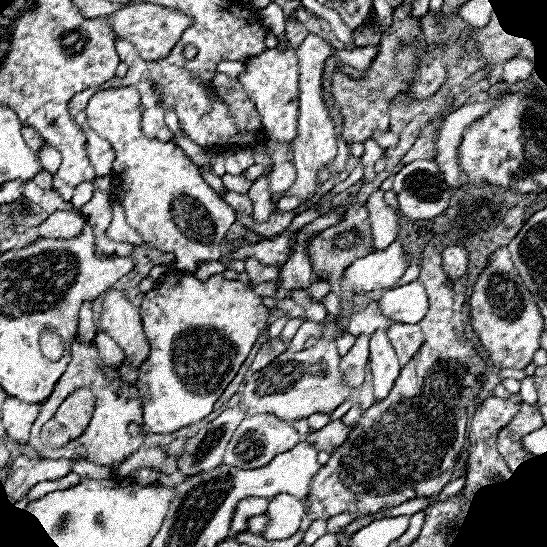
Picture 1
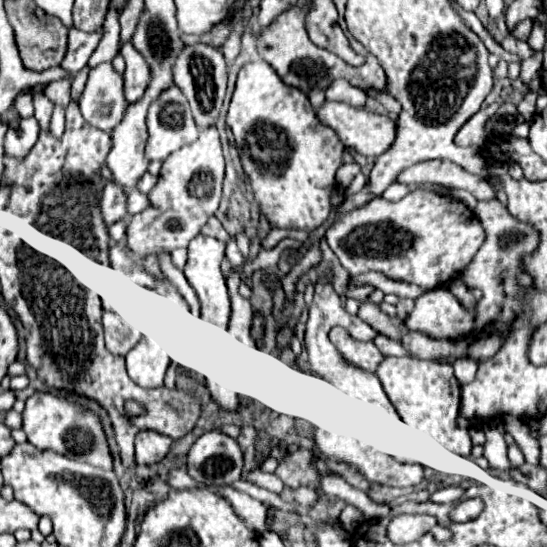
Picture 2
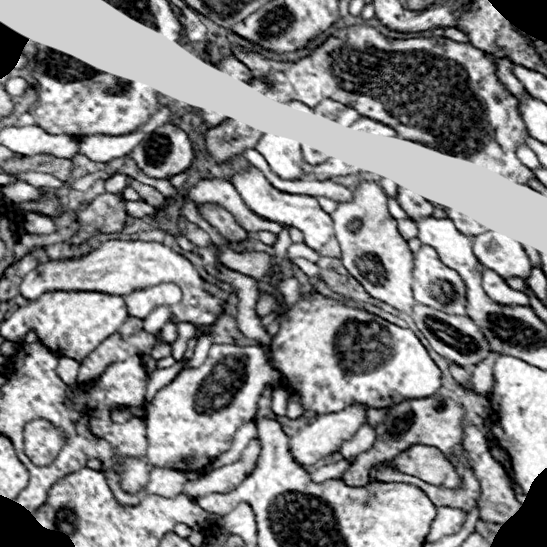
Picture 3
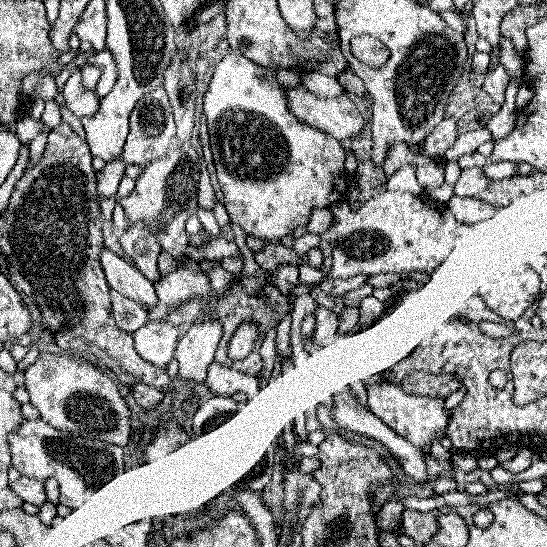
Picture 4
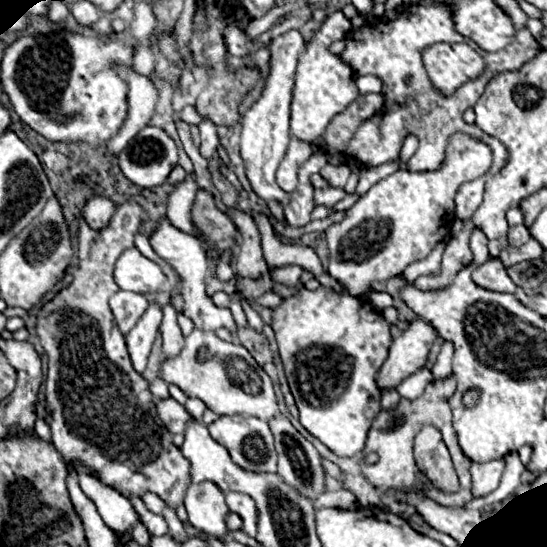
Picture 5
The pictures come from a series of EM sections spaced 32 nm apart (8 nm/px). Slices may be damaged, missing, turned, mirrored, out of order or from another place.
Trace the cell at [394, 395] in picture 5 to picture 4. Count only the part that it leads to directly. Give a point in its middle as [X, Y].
[288, 79]

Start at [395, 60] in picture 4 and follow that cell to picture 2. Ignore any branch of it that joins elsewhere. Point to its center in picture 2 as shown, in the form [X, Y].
[438, 67]

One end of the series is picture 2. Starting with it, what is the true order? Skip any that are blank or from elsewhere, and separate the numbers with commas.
2, 3, 5, 1, 4

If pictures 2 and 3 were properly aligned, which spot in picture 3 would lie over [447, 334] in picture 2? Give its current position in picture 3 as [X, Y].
[104, 377]

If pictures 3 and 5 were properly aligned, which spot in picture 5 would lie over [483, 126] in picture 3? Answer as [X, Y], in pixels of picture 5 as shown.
[129, 459]

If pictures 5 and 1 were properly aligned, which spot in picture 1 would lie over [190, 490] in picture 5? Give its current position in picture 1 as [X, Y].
[301, 504]

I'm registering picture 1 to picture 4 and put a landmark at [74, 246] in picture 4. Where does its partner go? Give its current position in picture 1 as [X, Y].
[396, 420]

